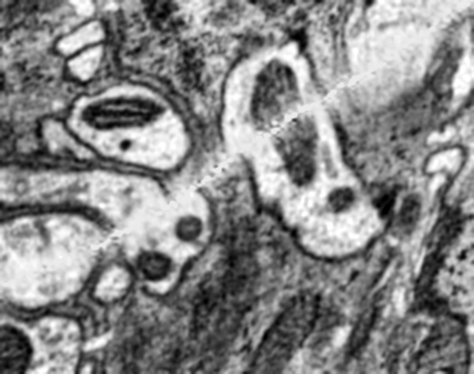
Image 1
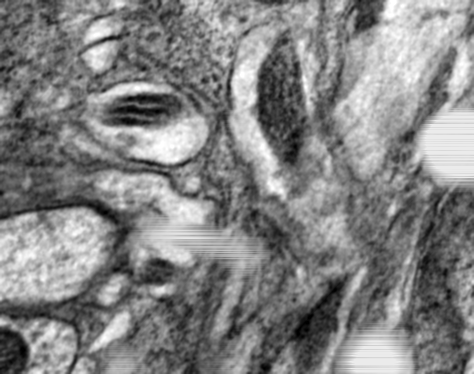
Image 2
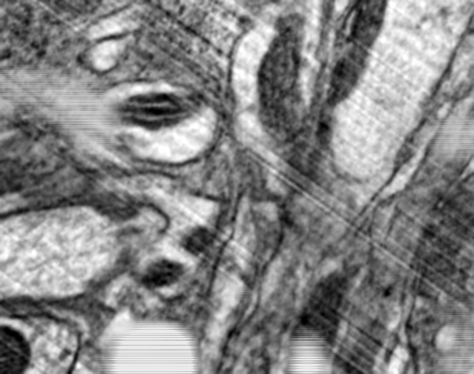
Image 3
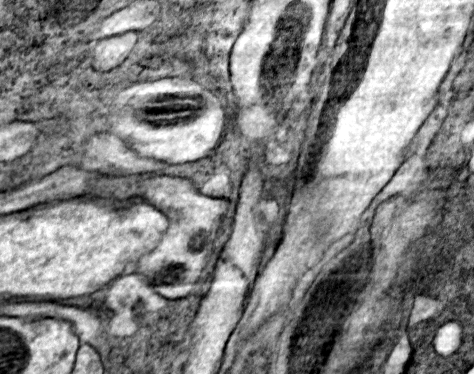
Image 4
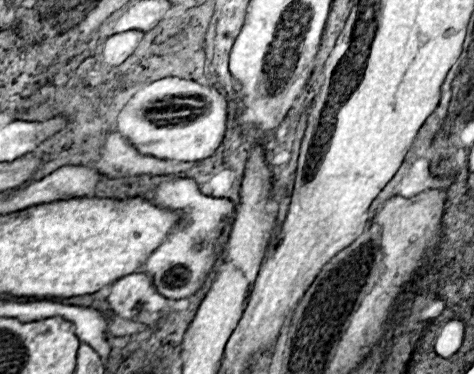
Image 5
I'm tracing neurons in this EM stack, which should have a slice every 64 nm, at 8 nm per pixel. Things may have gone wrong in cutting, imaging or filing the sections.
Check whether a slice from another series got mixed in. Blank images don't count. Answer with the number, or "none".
none

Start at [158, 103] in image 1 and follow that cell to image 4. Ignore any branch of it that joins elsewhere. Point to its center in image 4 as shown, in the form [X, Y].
[188, 141]

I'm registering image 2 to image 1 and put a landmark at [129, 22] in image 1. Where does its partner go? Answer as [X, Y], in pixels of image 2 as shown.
[135, 19]

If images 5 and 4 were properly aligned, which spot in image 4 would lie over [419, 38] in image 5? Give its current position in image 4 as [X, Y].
[419, 38]

